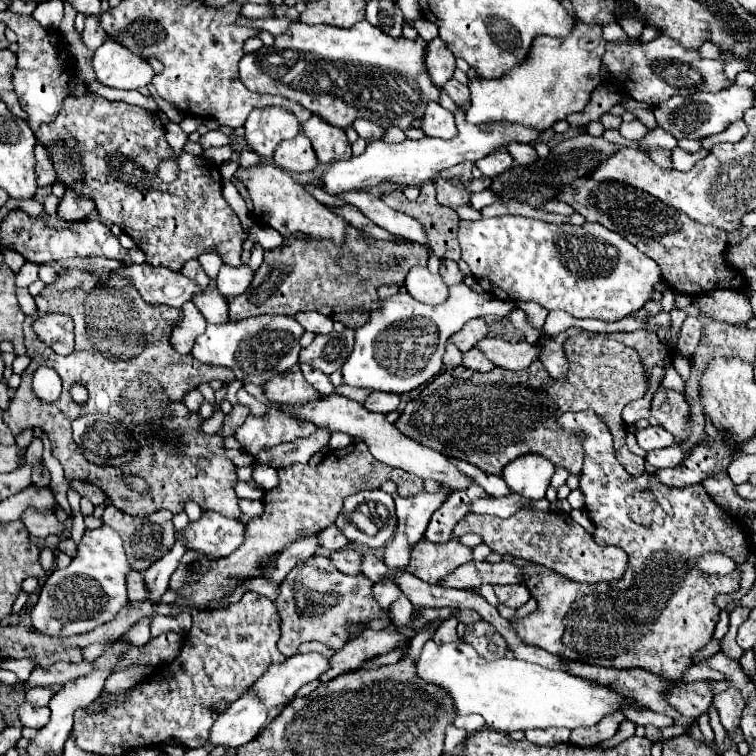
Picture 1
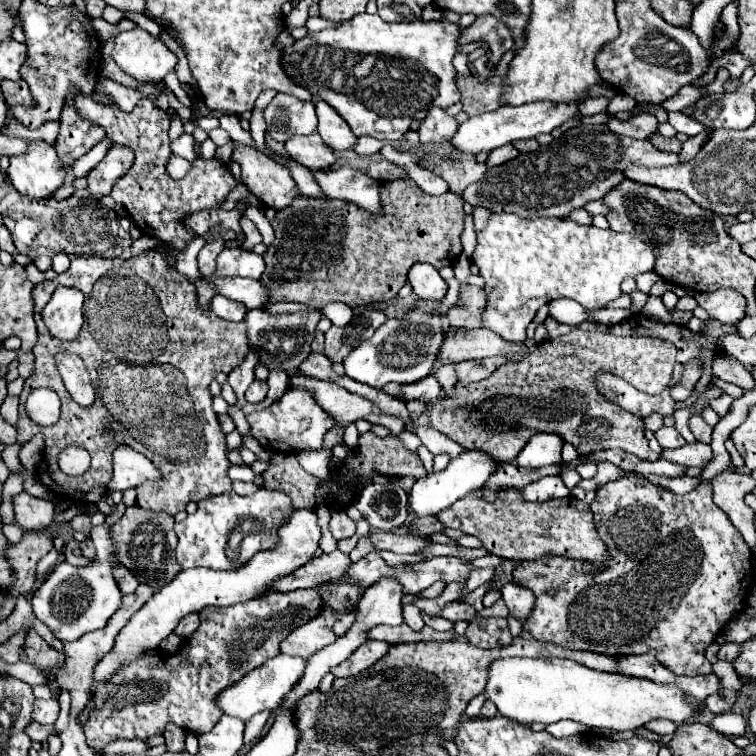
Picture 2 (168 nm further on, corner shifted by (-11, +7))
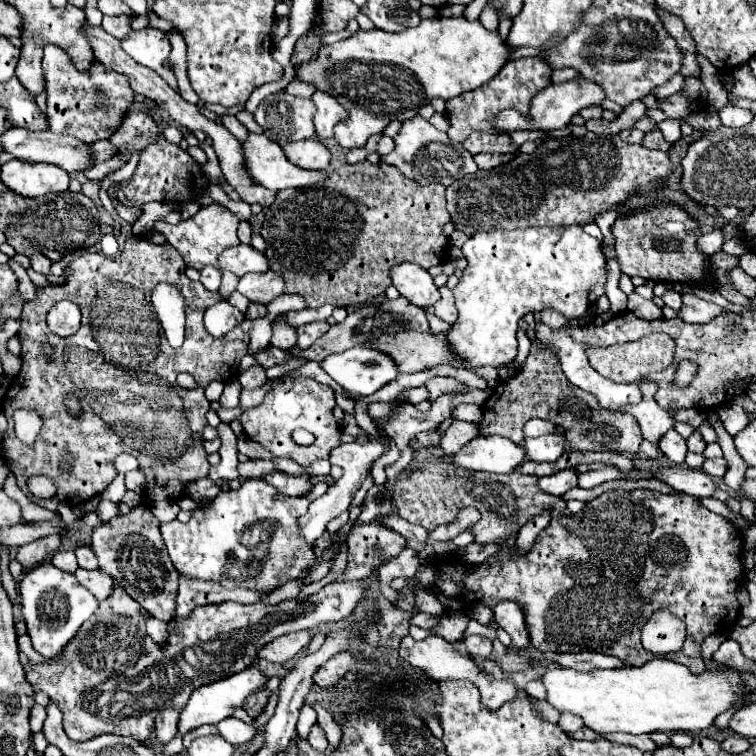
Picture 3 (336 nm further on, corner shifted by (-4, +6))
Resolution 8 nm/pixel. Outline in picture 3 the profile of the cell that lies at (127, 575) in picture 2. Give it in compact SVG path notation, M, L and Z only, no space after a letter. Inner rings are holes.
M77 569L75 575L77 575L77 581L79 581L83 587L87 587L99 601L107 599L107 597L113 593L113 587L115 587L113 577L105 575L105 573L99 571L99 569L95 569L95 571Z

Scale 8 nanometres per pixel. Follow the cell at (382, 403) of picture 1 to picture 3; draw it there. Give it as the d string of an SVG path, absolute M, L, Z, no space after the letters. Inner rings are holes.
M431 377L425 383L425 389L429 391L429 401L435 401L439 395L443 393L451 393L451 391L463 391L461 383L449 377Z

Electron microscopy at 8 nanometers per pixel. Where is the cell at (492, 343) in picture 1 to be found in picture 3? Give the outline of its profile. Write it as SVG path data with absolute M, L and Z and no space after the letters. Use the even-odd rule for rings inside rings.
M399 331L393 335L381 335L373 341L375 347L389 353L401 373L417 373L435 365L463 365L461 359L447 347L445 333L421 333L421 331Z

